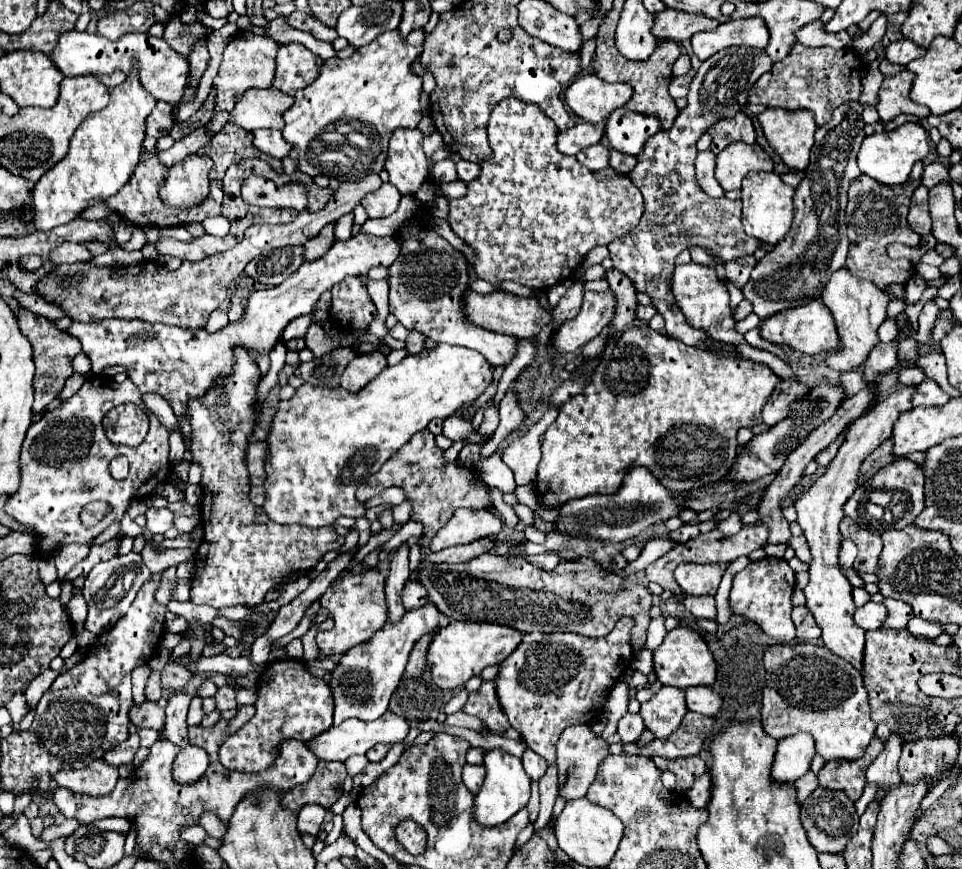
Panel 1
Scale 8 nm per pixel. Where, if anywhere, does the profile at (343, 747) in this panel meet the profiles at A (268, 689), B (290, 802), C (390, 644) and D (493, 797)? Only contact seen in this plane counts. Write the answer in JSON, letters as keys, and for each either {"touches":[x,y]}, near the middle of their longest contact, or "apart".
{"A":{"touches":[319,734]},"B":{"touches":[331,760]},"C":{"touches":[361,719]},"D":"apart"}

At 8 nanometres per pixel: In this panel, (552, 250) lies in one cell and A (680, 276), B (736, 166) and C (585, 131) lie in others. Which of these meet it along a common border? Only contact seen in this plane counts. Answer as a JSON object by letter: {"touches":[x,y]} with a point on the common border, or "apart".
{"A":"apart","B":"apart","C":{"touches":[559,150]}}

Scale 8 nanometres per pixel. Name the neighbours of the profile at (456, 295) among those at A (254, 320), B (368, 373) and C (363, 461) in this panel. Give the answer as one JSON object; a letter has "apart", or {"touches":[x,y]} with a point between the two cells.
{"A":{"touches":[398,251]},"B":"apart","C":{"touches":[468,348]}}

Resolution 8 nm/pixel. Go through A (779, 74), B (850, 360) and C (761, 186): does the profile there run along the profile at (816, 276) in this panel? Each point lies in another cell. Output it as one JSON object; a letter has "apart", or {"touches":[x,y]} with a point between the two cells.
{"A":{"touches":[835,108]},"B":{"touches":[828,279]},"C":{"touches":[792,219]}}

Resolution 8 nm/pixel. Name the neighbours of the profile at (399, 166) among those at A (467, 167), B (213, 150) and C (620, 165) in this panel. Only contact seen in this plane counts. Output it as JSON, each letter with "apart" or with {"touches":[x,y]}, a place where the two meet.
{"A":"apart","B":"apart","C":"apart"}

